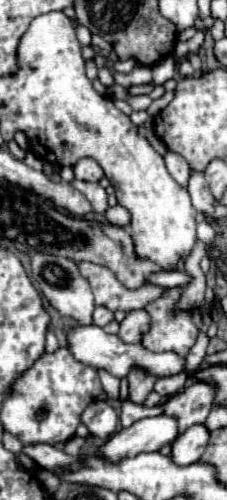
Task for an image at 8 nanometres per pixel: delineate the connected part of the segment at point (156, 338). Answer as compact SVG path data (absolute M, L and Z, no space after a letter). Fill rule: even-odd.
M169 288L159 298L149 302L145 310L151 316L151 328L143 336L141 344L151 352L175 352L187 358L191 346L197 340L197 326L193 322L193 310L179 310L183 288Z

